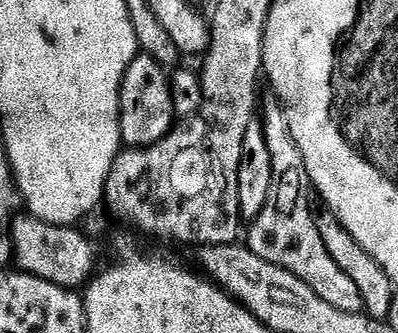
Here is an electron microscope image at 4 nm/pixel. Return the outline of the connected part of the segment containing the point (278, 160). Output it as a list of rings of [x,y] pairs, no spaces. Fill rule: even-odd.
[[[269,91],[264,94],[263,128],[267,147],[271,150],[271,163],[273,164],[273,186],[271,195],[267,199],[267,207],[248,226],[247,247],[259,259],[267,259],[267,263],[275,263],[275,267],[283,267],[283,271],[291,271],[319,299],[327,299],[331,307],[339,307],[339,311],[360,313],[365,308],[363,295],[354,280],[327,255],[327,247],[323,247],[323,239],[319,235],[317,217],[312,213],[313,205],[309,202],[311,182],[307,163],[299,151],[299,143],[295,143],[295,135],[291,135],[291,123],[285,114],[285,106],[277,100],[277,94]]]

